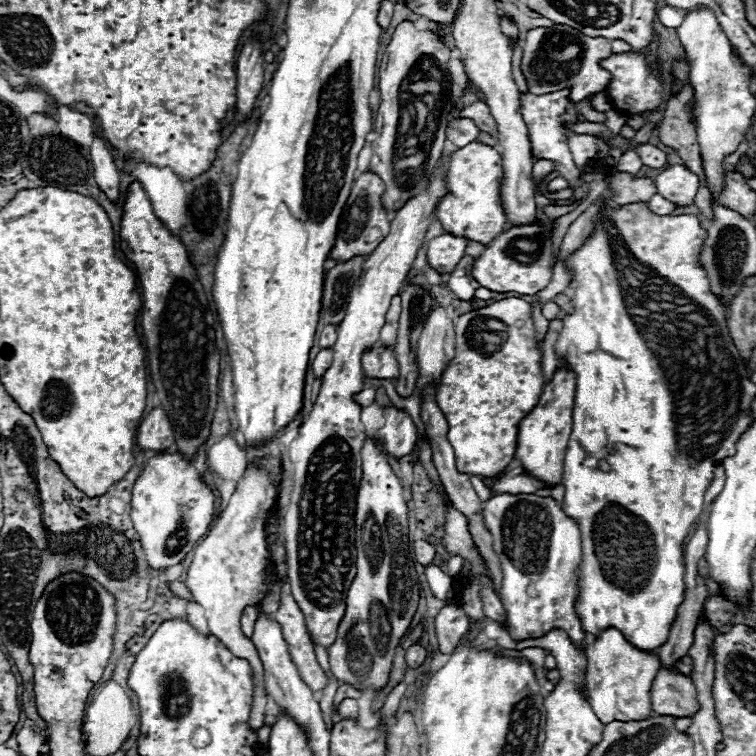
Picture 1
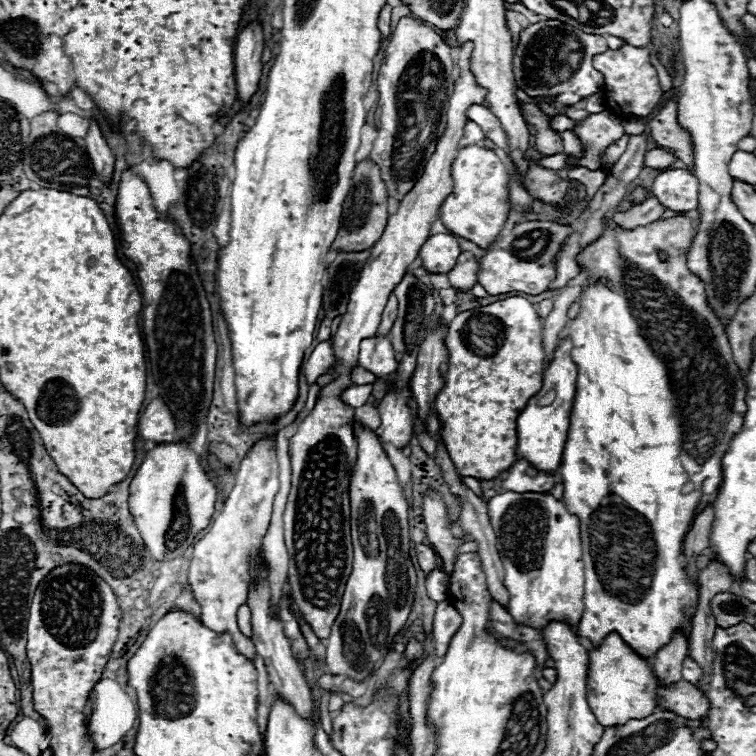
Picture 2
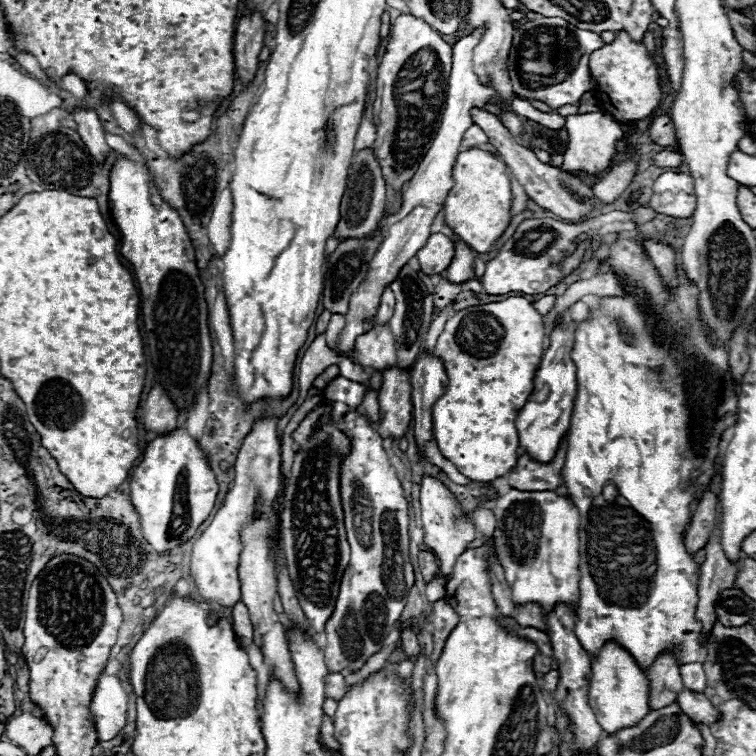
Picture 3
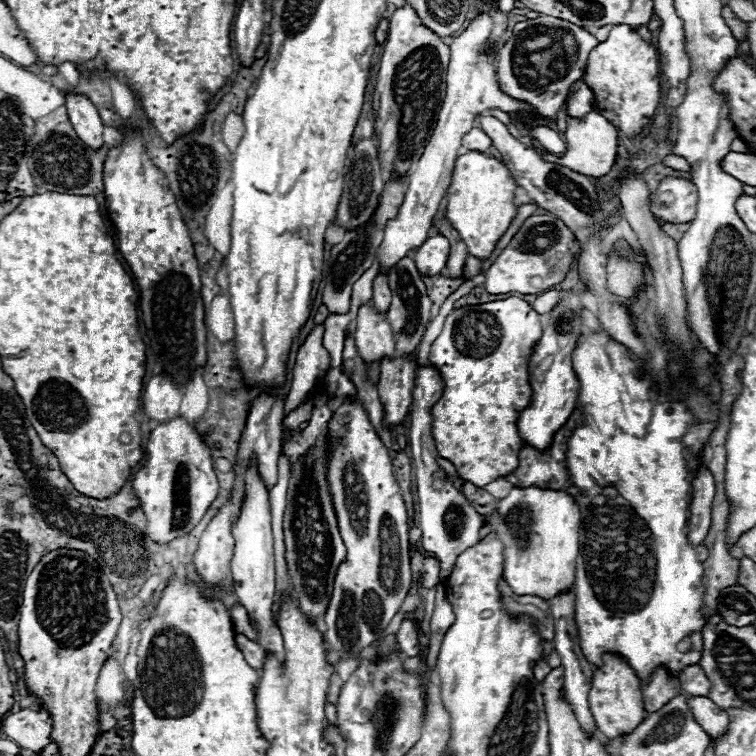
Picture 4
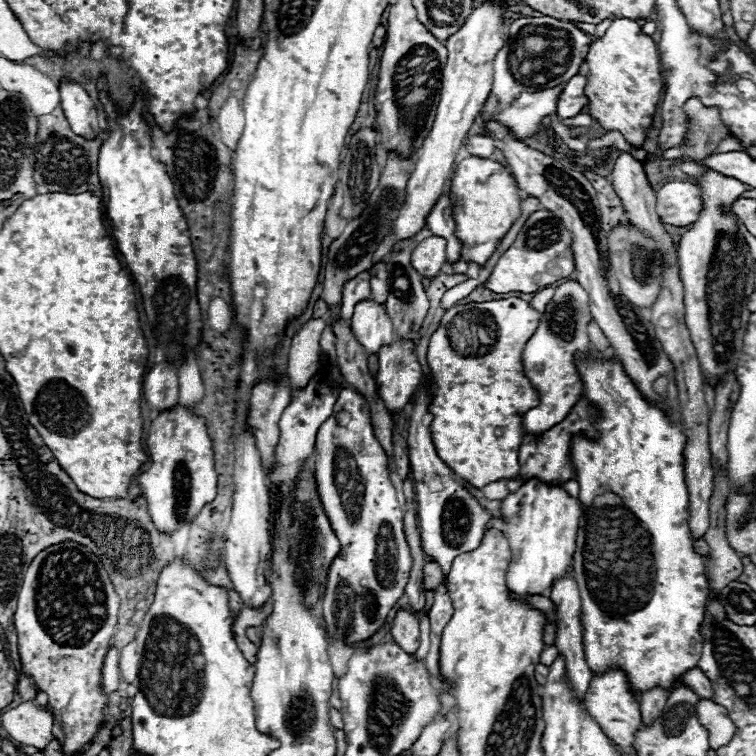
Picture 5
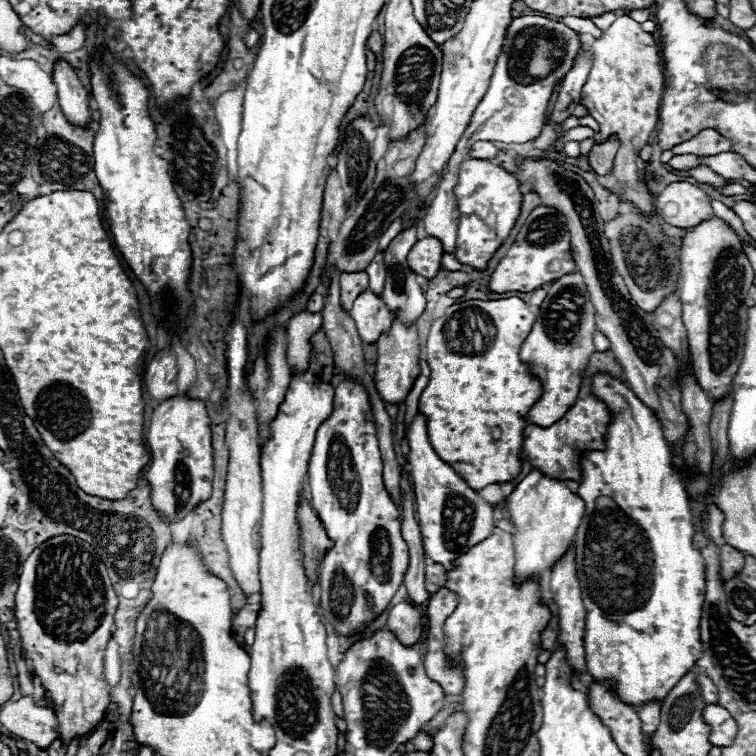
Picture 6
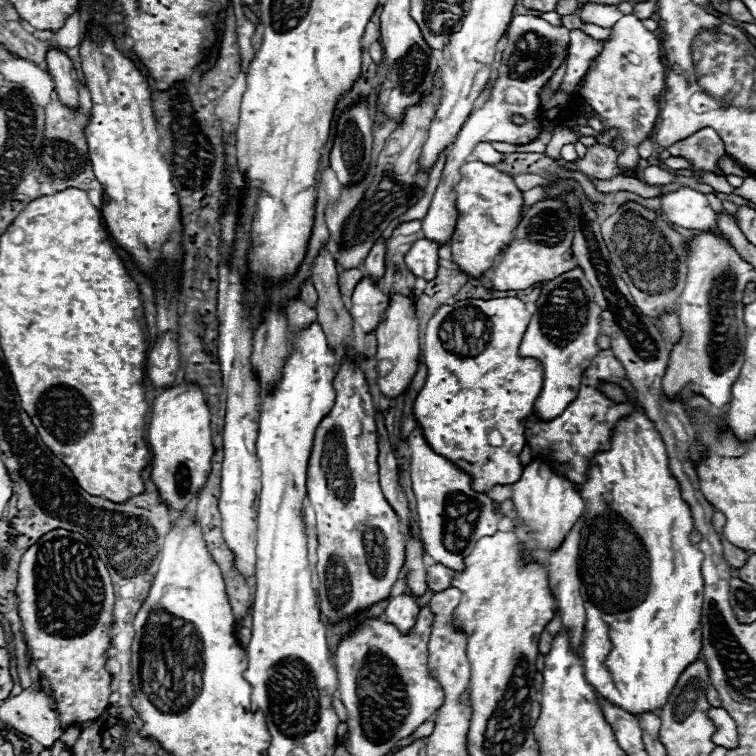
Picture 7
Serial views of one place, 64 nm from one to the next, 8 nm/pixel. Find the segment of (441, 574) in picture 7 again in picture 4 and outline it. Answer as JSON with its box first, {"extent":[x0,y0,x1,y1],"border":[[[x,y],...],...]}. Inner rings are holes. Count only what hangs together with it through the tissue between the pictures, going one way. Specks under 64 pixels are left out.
{"extent":[422,558,440,588],"border":[[[424,558],[424,560],[422,560],[422,586],[424,586],[424,588],[436,586],[436,584],[440,582],[438,572],[440,572],[438,560],[436,560],[436,558]]]}

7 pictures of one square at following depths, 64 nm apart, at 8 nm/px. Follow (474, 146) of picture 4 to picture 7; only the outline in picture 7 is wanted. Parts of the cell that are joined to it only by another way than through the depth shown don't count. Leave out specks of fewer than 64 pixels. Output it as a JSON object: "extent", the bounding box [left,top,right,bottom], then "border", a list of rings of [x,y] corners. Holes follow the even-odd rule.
{"extent":[472,142,502,164],"border":[[[480,142],[480,144],[476,144],[476,148],[472,150],[472,158],[482,160],[482,162],[486,162],[486,164],[496,164],[496,162],[502,160],[502,154],[496,152],[490,142]]]}

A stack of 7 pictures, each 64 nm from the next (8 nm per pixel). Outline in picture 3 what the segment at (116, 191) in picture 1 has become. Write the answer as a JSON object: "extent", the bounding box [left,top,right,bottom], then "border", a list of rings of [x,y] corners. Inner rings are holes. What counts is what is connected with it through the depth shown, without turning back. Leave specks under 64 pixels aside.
{"extent":[72,108,112,162],"border":[[[80,108],[72,116],[74,116],[76,124],[78,124],[78,134],[84,140],[88,152],[94,156],[96,162],[104,162],[110,156],[112,150],[106,144],[104,128],[102,128],[102,122],[100,122],[98,114],[94,110],[90,110],[90,108]]]}

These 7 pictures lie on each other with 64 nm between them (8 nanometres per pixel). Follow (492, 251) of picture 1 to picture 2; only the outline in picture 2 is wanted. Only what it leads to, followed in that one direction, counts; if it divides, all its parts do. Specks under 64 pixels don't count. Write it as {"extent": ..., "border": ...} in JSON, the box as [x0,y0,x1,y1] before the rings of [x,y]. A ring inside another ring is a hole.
{"extent":[478,222,570,294],"border":[[[522,222],[504,232],[492,248],[478,260],[478,282],[488,294],[506,294],[506,292],[524,292],[524,294],[542,294],[556,276],[556,254],[564,238],[570,234],[570,226],[556,222]]]}

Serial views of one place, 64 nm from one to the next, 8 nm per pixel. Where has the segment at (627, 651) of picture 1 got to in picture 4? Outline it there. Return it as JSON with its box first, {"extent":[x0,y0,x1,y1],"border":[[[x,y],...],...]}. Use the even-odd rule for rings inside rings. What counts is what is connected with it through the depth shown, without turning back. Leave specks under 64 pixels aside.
{"extent":[588,654,646,738],"border":[[[604,654],[602,658],[604,658],[604,664],[598,666],[592,676],[588,704],[590,704],[590,712],[594,716],[598,730],[606,738],[616,738],[620,734],[630,734],[646,718],[644,698],[642,698],[642,680],[628,666],[628,662],[616,664],[614,660],[610,660],[608,654]]]}

